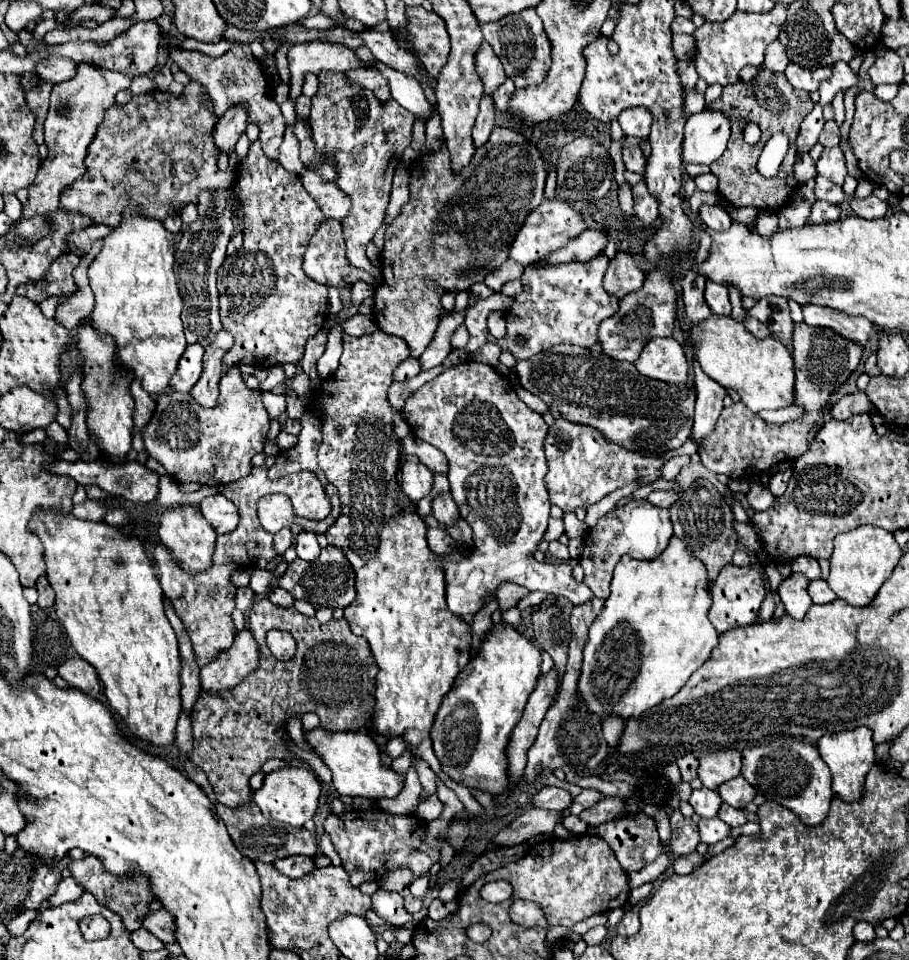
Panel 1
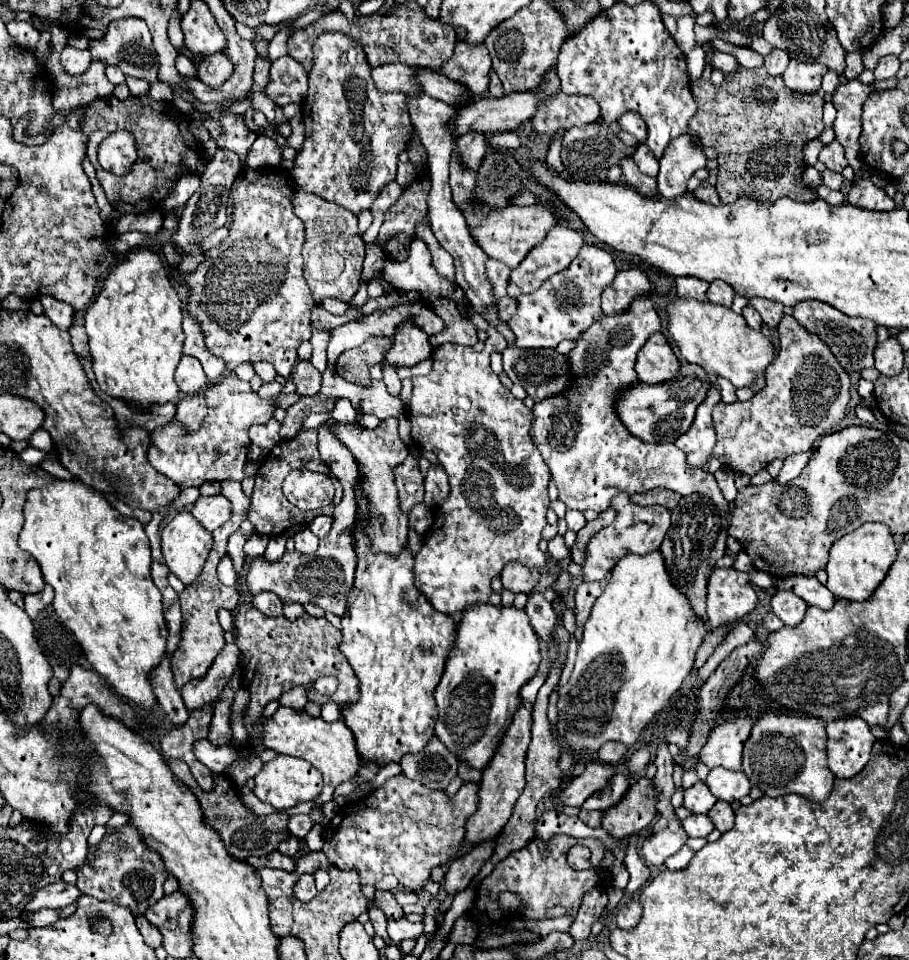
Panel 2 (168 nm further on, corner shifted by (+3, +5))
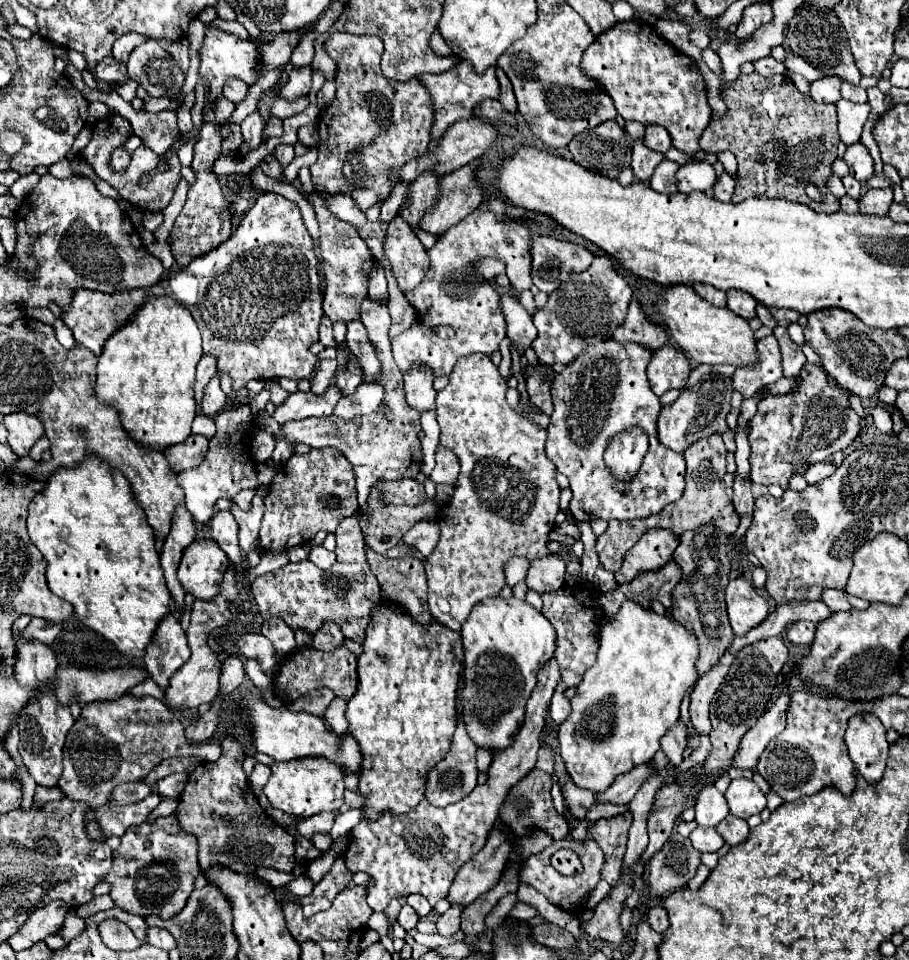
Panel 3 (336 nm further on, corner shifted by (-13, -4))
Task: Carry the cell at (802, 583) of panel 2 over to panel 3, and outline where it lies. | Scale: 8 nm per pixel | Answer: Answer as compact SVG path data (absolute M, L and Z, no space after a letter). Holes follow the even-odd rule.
M826 589L824 595L822 595L822 601L834 613L838 613L838 611L850 611L852 609L850 603L848 603L848 599L846 599L846 591L842 591L842 589Z

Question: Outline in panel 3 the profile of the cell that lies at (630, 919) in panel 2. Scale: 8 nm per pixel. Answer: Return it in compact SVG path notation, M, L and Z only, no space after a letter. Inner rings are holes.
M662 905L650 907L650 909L648 909L648 923L654 927L654 931L658 931L658 933L664 933L664 931L670 927L666 909L664 909Z

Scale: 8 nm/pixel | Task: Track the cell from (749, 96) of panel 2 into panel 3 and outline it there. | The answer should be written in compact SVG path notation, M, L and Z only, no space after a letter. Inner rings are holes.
M758 73L740 75L732 87L724 91L728 113L712 119L700 137L700 147L710 153L732 151L738 161L736 189L732 203L748 197L786 199L808 205L818 213L840 211L840 199L826 187L832 175L832 163L838 157L836 105L818 105L810 95L800 93L788 75L762 77ZM814 183L824 193L820 203L806 197L804 187Z

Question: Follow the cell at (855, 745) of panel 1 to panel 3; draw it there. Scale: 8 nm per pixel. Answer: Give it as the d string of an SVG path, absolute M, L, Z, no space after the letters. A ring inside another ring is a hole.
M872 713L854 715L848 721L844 741L848 745L848 753L856 765L856 771L868 783L880 781L888 759L888 741L882 721Z

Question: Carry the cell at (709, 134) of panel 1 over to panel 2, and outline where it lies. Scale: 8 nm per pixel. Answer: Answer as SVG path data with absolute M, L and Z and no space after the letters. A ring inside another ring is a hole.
M690 132L680 134L670 146L666 148L664 156L660 158L660 172L658 172L658 190L664 198L676 198L686 194L688 178L706 166L704 146L696 136Z

